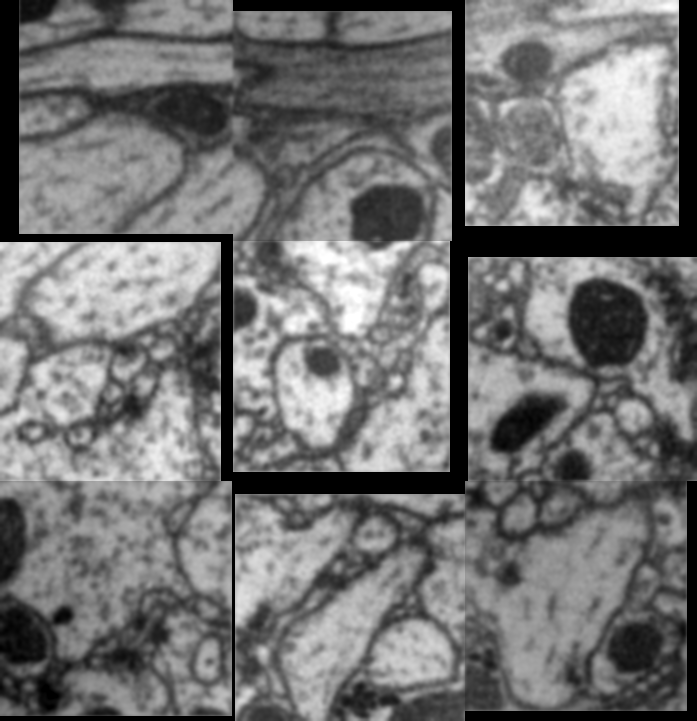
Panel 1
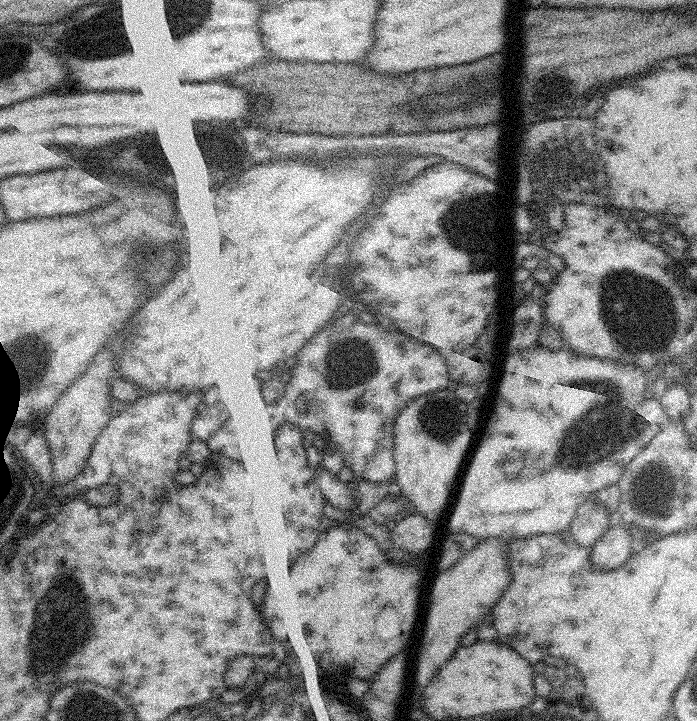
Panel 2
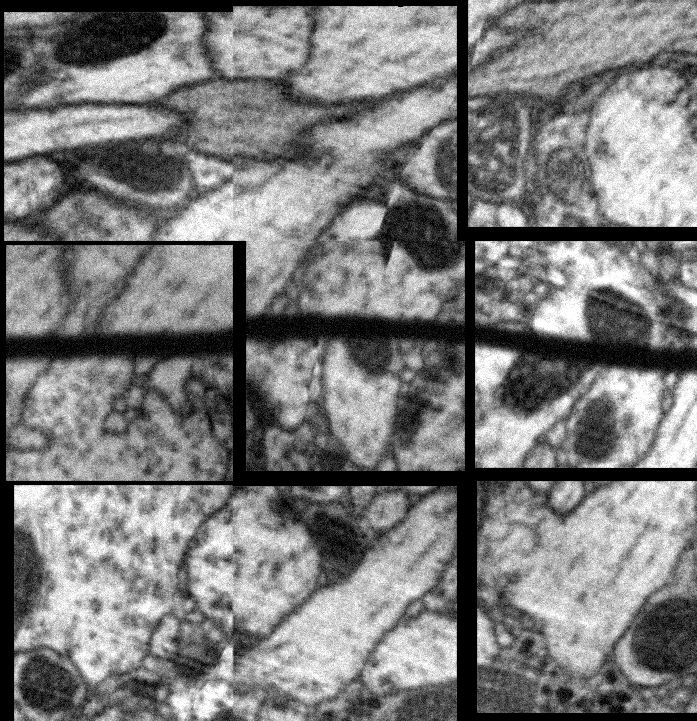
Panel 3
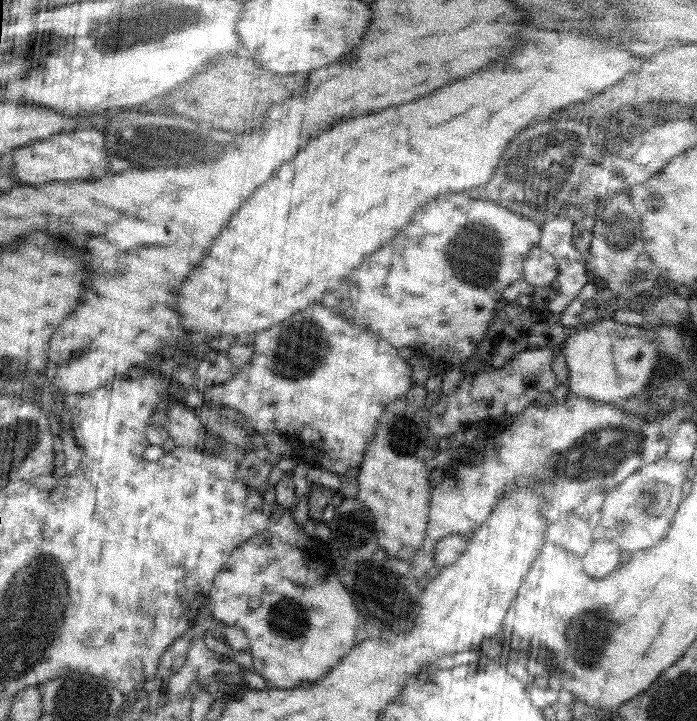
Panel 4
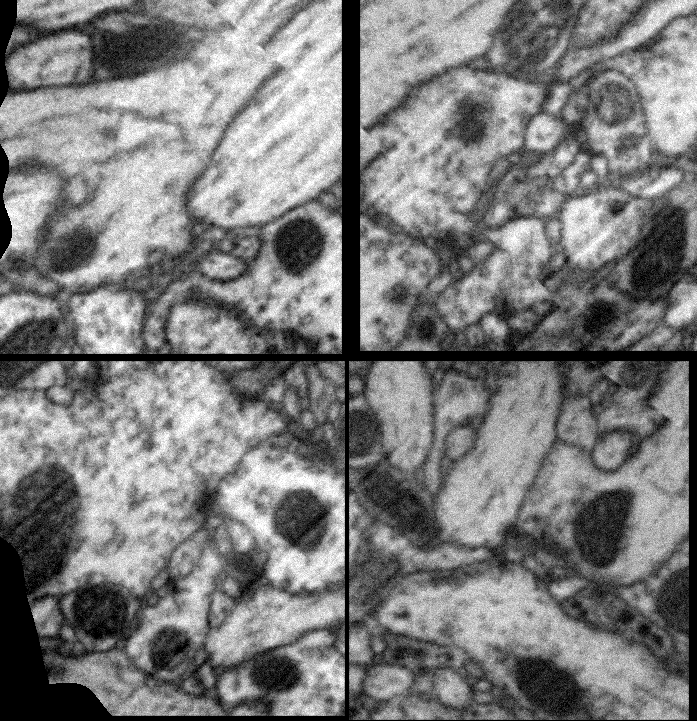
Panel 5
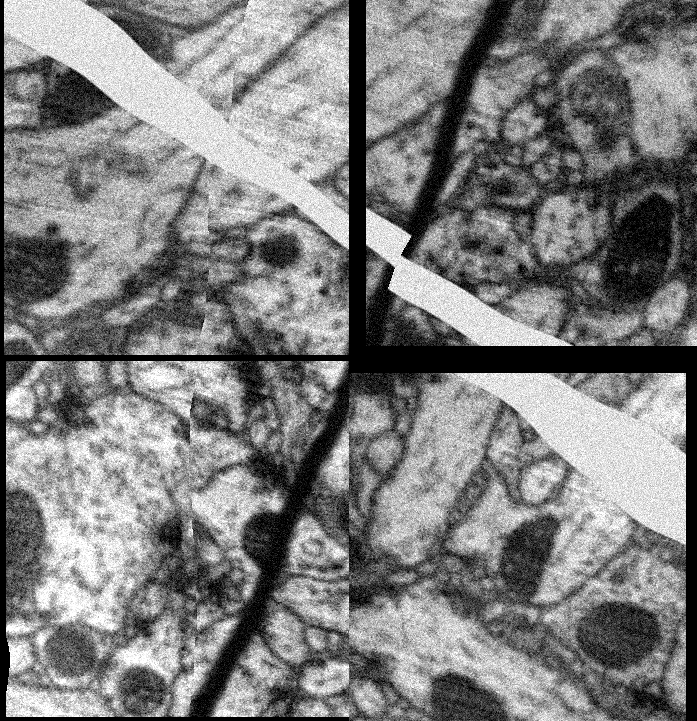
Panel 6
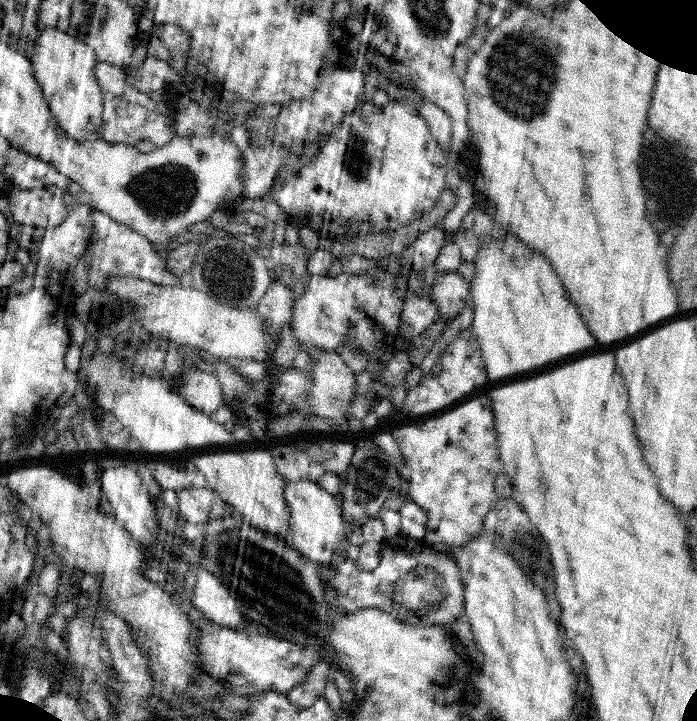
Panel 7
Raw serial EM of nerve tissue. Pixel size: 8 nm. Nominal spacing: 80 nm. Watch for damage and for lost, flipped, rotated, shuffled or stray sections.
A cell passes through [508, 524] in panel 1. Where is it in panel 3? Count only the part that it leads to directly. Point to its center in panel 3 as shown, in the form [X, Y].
[567, 493]

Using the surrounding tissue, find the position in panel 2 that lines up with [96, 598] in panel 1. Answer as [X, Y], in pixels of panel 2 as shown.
[178, 665]

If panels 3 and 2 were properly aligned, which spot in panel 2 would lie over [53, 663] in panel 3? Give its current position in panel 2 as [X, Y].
[105, 703]

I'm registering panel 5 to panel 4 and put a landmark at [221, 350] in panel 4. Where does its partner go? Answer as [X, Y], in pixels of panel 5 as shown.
[221, 250]

